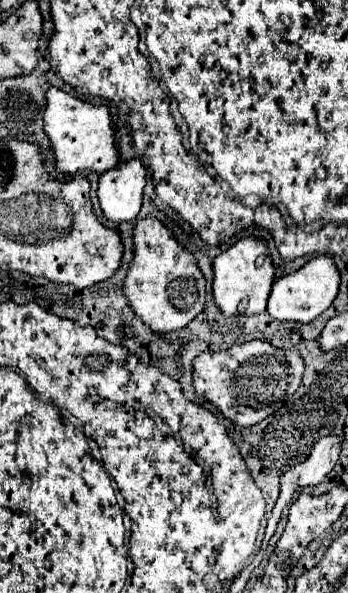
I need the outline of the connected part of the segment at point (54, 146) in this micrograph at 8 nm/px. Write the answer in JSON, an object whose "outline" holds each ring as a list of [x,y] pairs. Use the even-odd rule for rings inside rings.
{"outline":[[[57,87],[47,91],[45,105],[45,135],[51,143],[51,153],[55,159],[57,173],[75,175],[77,171],[95,171],[103,173],[109,167],[115,167],[119,155],[113,141],[111,113],[103,105],[89,105],[79,97],[73,97]]]}

